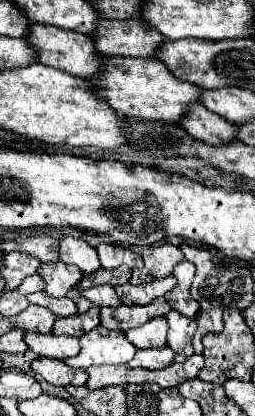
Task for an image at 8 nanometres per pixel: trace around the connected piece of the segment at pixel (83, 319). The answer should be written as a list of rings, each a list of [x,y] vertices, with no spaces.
[[[89,308],[85,314],[75,314],[66,318],[57,318],[53,324],[53,334],[69,334],[69,336],[83,336],[89,330],[99,326],[99,308]]]

